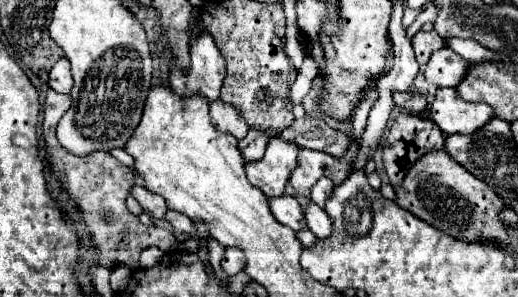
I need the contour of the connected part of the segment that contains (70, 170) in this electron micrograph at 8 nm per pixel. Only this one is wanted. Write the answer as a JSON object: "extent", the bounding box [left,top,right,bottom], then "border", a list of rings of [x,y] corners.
{"extent":[43,88,185,268],"border":[[[53,88],[45,94],[43,104],[43,138],[47,144],[49,162],[57,174],[57,178],[63,182],[63,188],[69,192],[69,196],[79,204],[83,210],[83,220],[87,222],[87,232],[91,234],[95,246],[101,250],[99,264],[105,266],[119,266],[127,264],[131,268],[139,268],[139,252],[147,246],[157,246],[163,252],[169,250],[185,250],[185,244],[179,242],[169,230],[161,226],[143,226],[135,214],[129,212],[125,198],[131,192],[131,186],[135,184],[135,172],[127,166],[123,166],[117,158],[113,158],[109,152],[97,152],[89,156],[73,156],[69,154],[55,136],[57,122],[71,106],[71,96],[59,94]]]}

